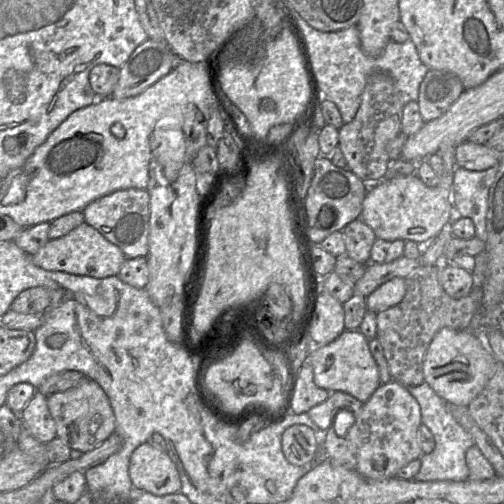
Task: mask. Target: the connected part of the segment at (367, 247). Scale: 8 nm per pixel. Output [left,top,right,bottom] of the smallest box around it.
[340,218,376,265]

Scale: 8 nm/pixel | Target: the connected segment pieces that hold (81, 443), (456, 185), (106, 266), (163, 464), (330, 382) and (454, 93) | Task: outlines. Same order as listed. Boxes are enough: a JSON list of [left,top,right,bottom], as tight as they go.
[[47,377,115,451],[452,164,499,242],[30,222,126,278],[129,441,181,496],[308,330,381,404],[418,70,464,122]]

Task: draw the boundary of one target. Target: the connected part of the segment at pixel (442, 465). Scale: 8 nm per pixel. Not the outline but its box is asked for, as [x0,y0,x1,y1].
[407,382,474,482]

